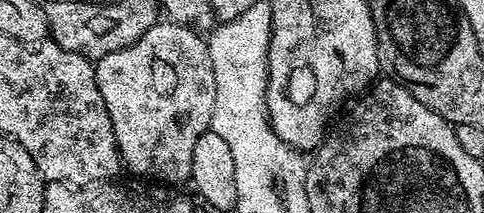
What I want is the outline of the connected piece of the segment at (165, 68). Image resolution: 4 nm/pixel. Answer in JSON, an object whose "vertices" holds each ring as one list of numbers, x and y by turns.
{"vertices":[[158,22,143,34,143,38,123,50,107,54,96,61,95,67,99,94,103,94,103,102,115,130,122,165,137,175,134,177,148,178,165,186,177,186,180,180,188,181,191,150,201,135,210,131,215,110,215,70,211,66,206,37,184,24]]}

